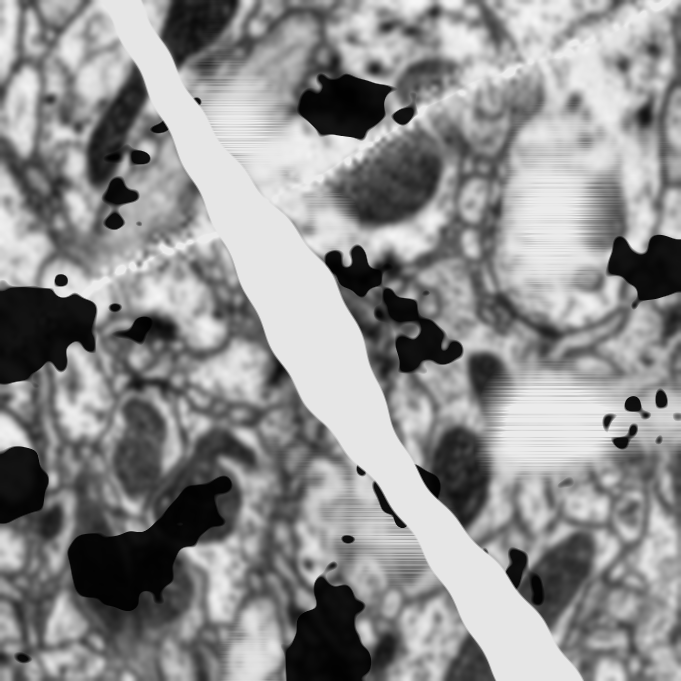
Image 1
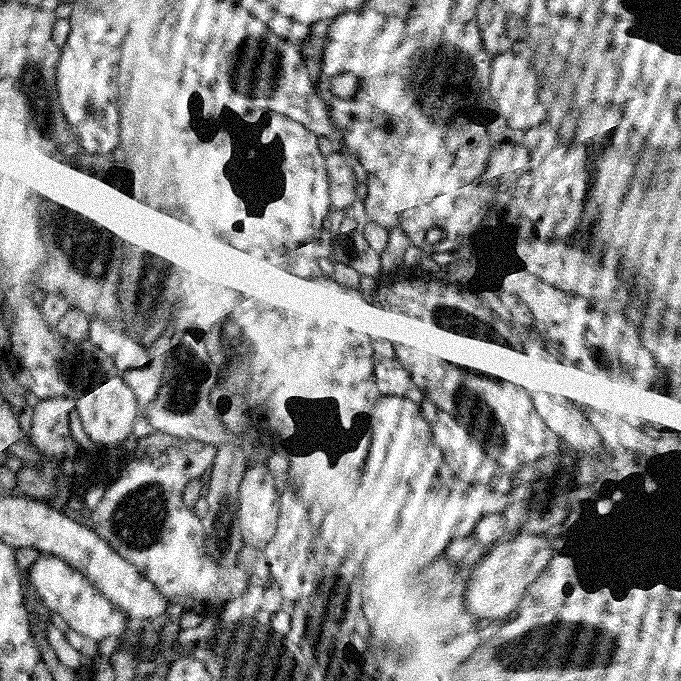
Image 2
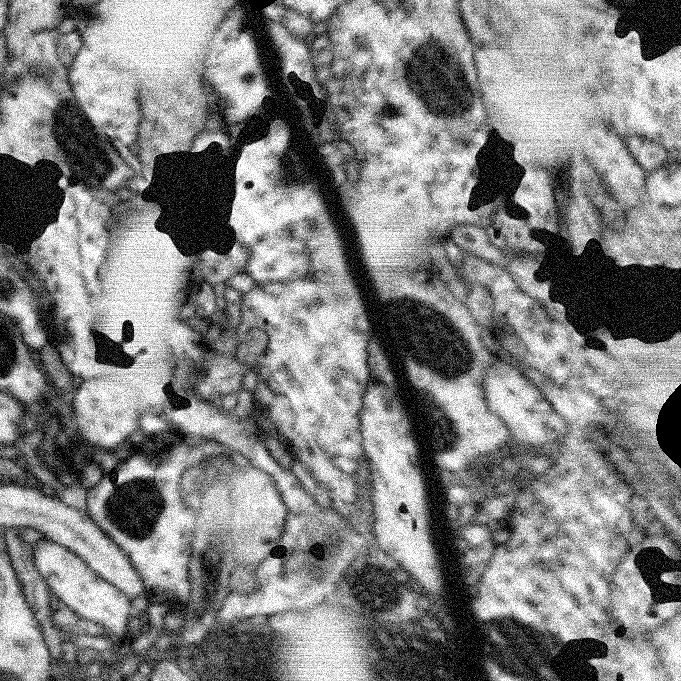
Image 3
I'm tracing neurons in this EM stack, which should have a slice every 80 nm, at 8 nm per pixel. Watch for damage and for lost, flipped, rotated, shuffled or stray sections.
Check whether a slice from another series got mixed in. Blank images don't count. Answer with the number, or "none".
none

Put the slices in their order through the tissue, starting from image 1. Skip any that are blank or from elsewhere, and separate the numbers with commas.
1, 3, 2

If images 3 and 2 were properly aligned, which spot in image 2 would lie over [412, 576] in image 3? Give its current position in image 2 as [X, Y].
[374, 651]

